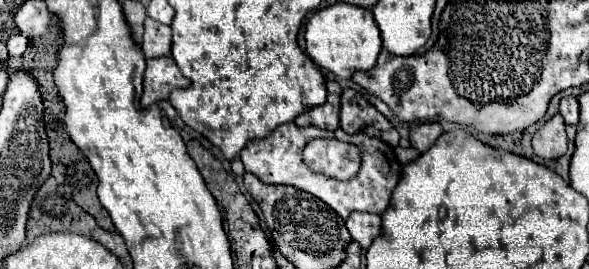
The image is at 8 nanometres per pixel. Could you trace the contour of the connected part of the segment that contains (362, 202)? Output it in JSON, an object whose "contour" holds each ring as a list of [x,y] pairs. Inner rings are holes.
{"contour":[[[294,122],[278,126],[268,138],[250,140],[250,144],[246,144],[246,148],[240,152],[240,158],[244,162],[244,170],[258,176],[262,182],[286,184],[286,186],[306,190],[308,194],[318,196],[322,202],[330,204],[330,208],[334,208],[342,218],[348,218],[350,212],[354,212],[354,210],[372,212],[372,214],[384,212],[386,206],[390,204],[390,194],[392,194],[394,186],[398,184],[398,176],[400,176],[400,164],[394,156],[394,150],[384,140],[370,138],[364,132],[348,136],[340,128],[336,132],[326,132],[326,130],[320,130],[314,126],[298,128]],[[312,138],[338,138],[338,140],[344,140],[344,142],[358,146],[360,148],[358,174],[354,178],[350,178],[348,182],[340,182],[336,178],[330,178],[330,176],[324,176],[320,172],[310,170],[302,160],[302,150]]]}

